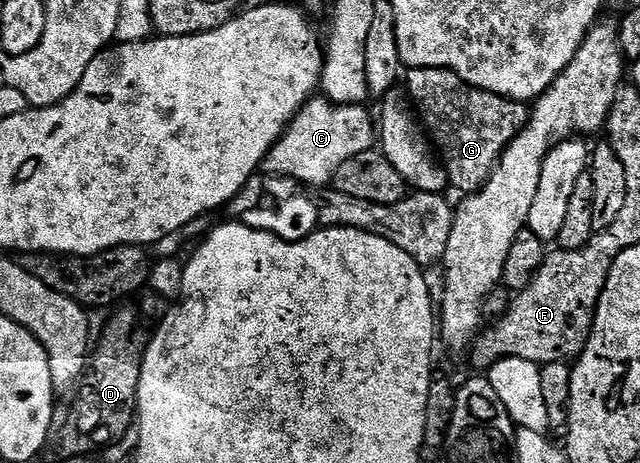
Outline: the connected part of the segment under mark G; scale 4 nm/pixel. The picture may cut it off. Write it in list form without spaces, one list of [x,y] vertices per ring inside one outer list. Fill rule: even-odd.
[[[445,66],[408,69],[405,82],[406,78],[405,89],[414,109],[447,167],[448,183],[463,190],[464,195],[478,192],[489,180],[507,145],[526,126],[528,107],[512,98],[470,86]]]

